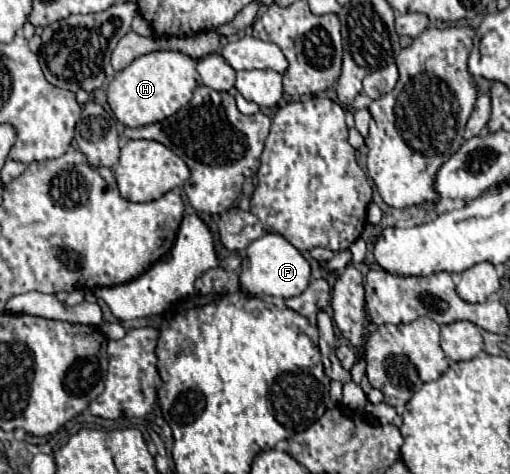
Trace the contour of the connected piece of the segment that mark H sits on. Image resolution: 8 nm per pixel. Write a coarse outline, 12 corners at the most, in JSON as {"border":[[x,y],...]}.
{"border":[[181,52],[133,60],[107,88],[129,128],[189,104],[195,60]]}

